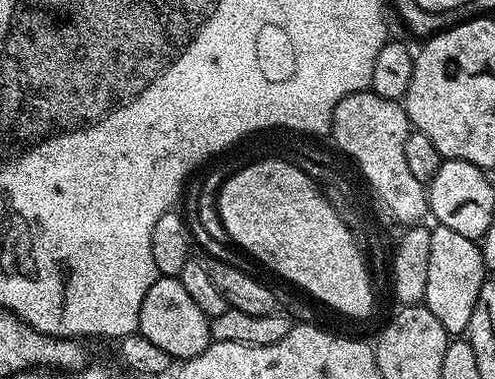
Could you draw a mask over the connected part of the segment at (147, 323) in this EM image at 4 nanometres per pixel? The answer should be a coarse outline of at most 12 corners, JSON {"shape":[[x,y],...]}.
{"shape":[[157,277],[138,332],[174,360],[208,346],[210,319],[179,277]]}

